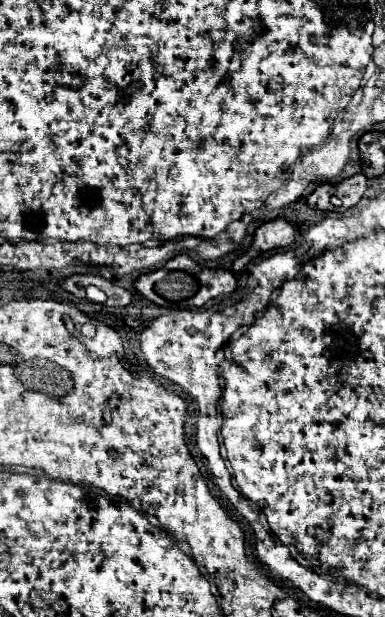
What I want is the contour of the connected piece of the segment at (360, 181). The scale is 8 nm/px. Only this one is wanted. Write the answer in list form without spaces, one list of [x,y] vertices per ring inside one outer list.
[[[358,173],[358,175],[352,175],[348,179],[342,179],[340,183],[334,183],[334,185],[324,183],[320,187],[316,187],[316,191],[308,197],[308,205],[314,209],[326,209],[320,205],[322,197],[326,199],[326,197],[334,195],[342,201],[342,205],[338,207],[338,213],[344,213],[346,209],[350,209],[352,205],[356,205],[362,199],[364,191],[366,191],[366,177],[362,173]]]

